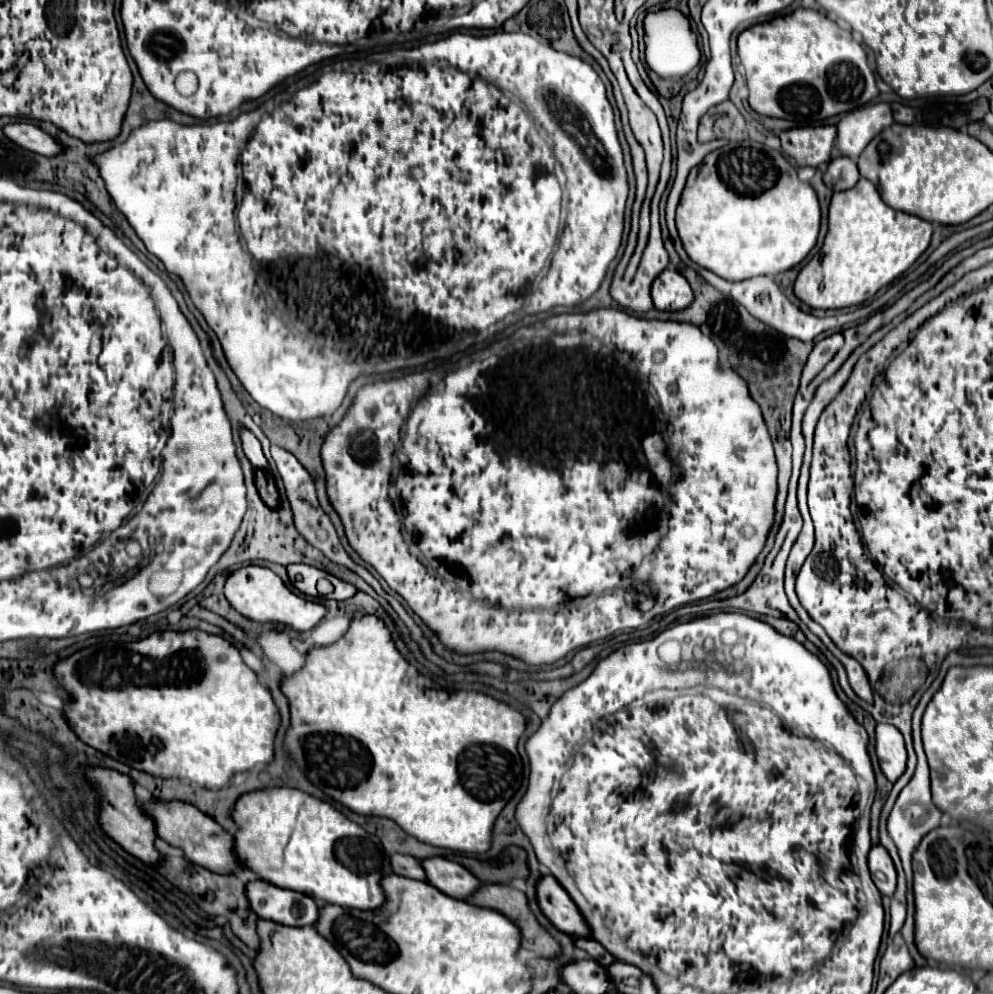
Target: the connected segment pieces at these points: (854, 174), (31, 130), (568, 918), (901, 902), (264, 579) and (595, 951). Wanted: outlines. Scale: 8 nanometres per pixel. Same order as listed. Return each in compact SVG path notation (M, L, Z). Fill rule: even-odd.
M836 157L828 163L828 169L824 173L824 183L832 191L846 191L852 189L860 179L858 165L848 157Z
M10 123L10 125L6 125L4 133L12 141L16 141L20 147L34 151L38 155L44 155L44 157L60 155L62 147L64 147L52 135L44 133L40 127L36 127L32 123Z
M552 875L542 877L536 891L540 909L552 921L552 925L572 937L590 937L590 927L578 905Z
M900 873L900 879L898 879L898 889L892 897L892 905L890 905L890 937L894 937L900 927L904 925L904 919L906 919L906 879L902 879L904 873Z
M248 565L248 567L234 571L226 579L224 595L226 595L228 603L246 619L252 619L258 623L282 623L282 625L288 625L300 633L316 627L318 621L326 615L324 605L312 603L304 597L294 595L274 571L270 571L266 567L258 567L258 565Z
M576 939L576 947L582 949L582 951L586 951L594 961L598 961L598 963L604 965L604 967L616 963L616 957L610 955L610 953L608 953L598 941L594 941L594 939Z

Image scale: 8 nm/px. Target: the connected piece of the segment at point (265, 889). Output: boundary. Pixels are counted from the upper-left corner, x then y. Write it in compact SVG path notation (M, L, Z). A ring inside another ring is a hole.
M264 879L250 881L246 893L250 893L250 907L260 919L270 919L290 927L316 925L320 919L316 901L304 893L276 887Z

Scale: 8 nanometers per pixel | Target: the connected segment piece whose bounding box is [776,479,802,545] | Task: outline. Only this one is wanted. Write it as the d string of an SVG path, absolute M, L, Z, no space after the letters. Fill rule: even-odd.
M790 479L790 489L788 489L788 499L786 499L786 511L784 511L784 519L782 525L778 529L776 541L780 545L792 545L802 529L802 517L798 511L798 503L796 503L796 483Z

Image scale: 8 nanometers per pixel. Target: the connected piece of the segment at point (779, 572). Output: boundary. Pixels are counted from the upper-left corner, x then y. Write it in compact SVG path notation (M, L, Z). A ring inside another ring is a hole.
M782 547L786 549L786 553L782 553L782 557L776 557L776 563L772 563L768 575L758 575L754 579L754 583L738 597L732 597L724 600L705 600L695 604L685 605L662 618L662 628L667 628L671 624L678 621L684 616L698 616L703 615L711 610L726 610L734 609L740 611L754 611L754 613L764 613L764 615L770 615L772 617L786 617L794 623L800 623L800 617L796 615L796 611L790 607L788 599L786 599L786 593L784 593L784 567L786 567L786 559L788 559L788 553L790 553L790 547Z

